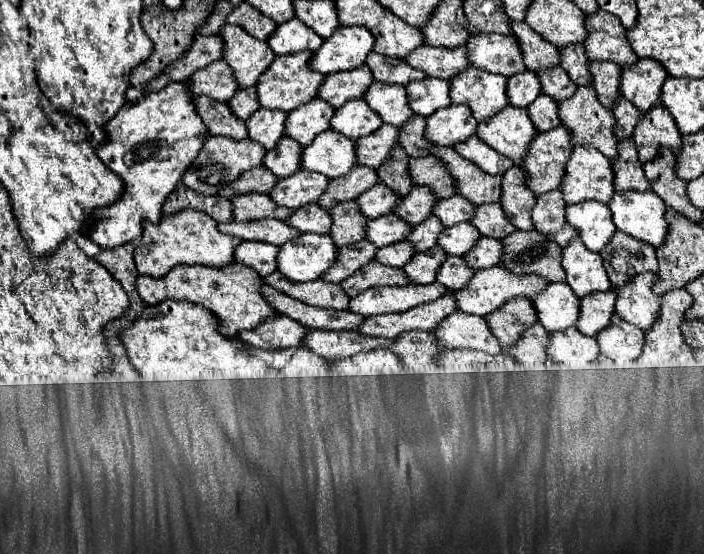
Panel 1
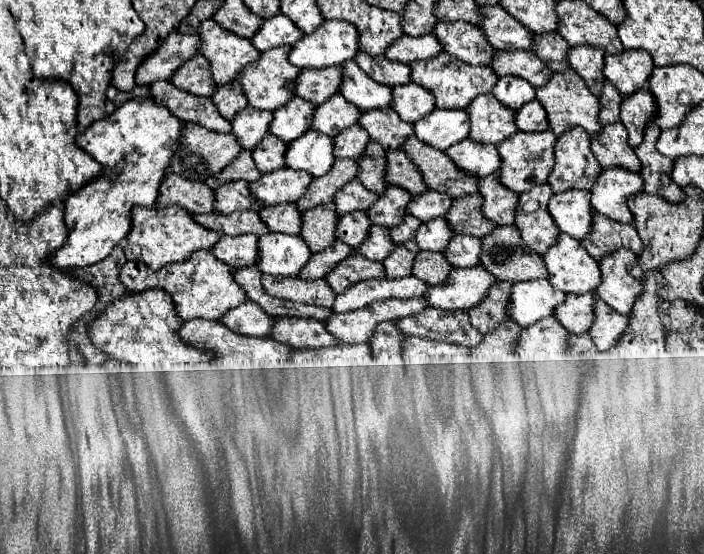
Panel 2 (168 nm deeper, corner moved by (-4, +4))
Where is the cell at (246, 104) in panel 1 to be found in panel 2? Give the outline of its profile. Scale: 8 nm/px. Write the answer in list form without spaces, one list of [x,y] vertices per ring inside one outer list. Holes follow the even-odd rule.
[[[238,82],[226,84],[226,86],[218,86],[212,100],[214,100],[218,112],[222,116],[226,116],[228,120],[234,118],[240,110],[244,110],[248,106],[248,100],[246,100],[246,96],[244,96],[244,92],[242,92]]]

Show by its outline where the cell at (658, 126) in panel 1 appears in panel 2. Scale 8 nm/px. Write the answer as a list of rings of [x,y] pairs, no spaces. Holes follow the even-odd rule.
[[[648,88],[638,90],[636,94],[624,98],[622,102],[622,124],[628,130],[628,144],[638,148],[644,140],[644,130],[648,122],[654,122],[658,112],[654,94]]]

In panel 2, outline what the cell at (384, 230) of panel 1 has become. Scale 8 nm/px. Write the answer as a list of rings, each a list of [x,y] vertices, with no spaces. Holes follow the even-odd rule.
[[[350,212],[338,220],[338,238],[352,248],[358,248],[370,234],[370,216],[366,212]]]

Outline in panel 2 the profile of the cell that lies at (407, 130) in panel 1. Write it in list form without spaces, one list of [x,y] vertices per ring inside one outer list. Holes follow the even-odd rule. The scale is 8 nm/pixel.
[[[392,108],[362,112],[358,124],[370,134],[372,140],[380,142],[384,150],[400,150],[406,140],[414,136],[414,126],[400,120],[400,116]]]

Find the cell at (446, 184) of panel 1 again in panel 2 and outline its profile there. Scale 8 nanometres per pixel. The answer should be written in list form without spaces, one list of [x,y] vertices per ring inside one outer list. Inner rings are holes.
[[[400,150],[386,152],[386,158],[388,158],[388,170],[386,170],[388,184],[400,186],[410,194],[420,194],[430,190],[422,180],[420,168],[416,168],[416,164],[406,156],[406,152],[400,152]]]

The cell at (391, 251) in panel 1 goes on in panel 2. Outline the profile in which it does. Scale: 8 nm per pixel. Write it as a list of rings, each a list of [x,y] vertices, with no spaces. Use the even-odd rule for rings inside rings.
[[[374,226],[370,230],[370,238],[366,240],[366,244],[362,244],[358,248],[358,252],[368,258],[368,260],[386,260],[386,256],[390,256],[390,252],[394,250],[394,242],[390,236],[390,228],[386,226]]]

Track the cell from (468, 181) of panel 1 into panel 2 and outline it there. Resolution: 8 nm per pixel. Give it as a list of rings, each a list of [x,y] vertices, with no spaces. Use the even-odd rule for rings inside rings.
[[[412,136],[402,150],[414,160],[414,164],[424,174],[424,182],[432,190],[446,192],[452,198],[478,192],[480,178],[470,172],[460,172],[460,168],[454,168],[454,162],[448,160],[446,152],[430,148],[416,136]]]

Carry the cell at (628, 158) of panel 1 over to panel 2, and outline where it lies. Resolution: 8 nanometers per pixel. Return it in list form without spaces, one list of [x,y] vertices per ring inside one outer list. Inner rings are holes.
[[[622,122],[604,126],[602,132],[592,138],[592,152],[602,168],[626,168],[630,172],[642,170],[636,152],[628,144],[628,132]]]

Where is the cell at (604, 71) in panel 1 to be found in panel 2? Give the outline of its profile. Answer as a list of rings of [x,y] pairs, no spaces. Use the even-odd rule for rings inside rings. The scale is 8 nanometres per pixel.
[[[574,46],[568,52],[570,66],[586,80],[594,96],[602,94],[604,88],[604,52],[594,46]]]

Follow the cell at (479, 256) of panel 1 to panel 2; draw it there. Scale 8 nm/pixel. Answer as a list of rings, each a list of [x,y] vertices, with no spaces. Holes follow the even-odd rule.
[[[458,234],[450,242],[450,248],[444,254],[450,260],[450,264],[454,264],[456,268],[478,266],[480,264],[480,256],[482,256],[482,238]]]

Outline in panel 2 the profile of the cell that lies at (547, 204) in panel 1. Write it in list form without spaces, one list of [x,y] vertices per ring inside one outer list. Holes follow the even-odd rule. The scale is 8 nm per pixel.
[[[548,184],[534,186],[530,192],[520,194],[516,226],[522,232],[524,242],[538,254],[544,254],[560,234],[554,218],[548,212],[548,200],[552,194],[554,192]]]

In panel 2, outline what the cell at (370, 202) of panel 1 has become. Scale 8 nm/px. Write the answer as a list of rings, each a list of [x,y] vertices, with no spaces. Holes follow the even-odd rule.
[[[352,180],[346,188],[340,188],[338,196],[334,198],[338,214],[350,214],[354,210],[368,210],[380,196],[364,188],[360,180]]]

